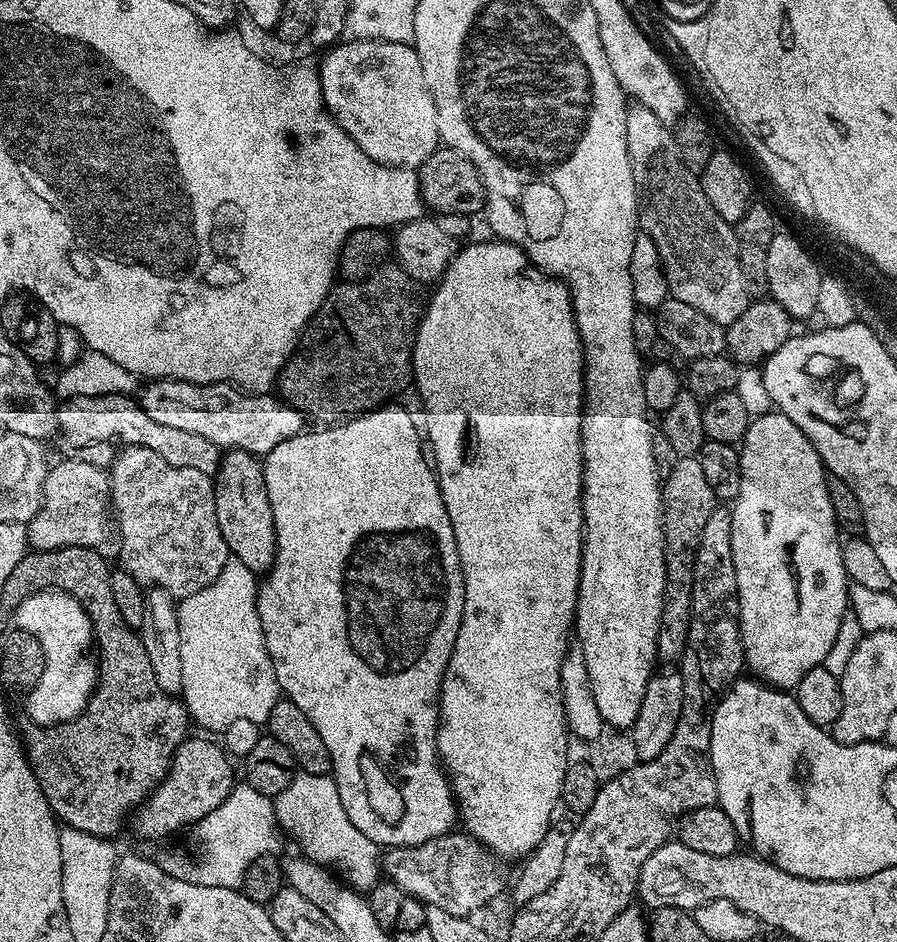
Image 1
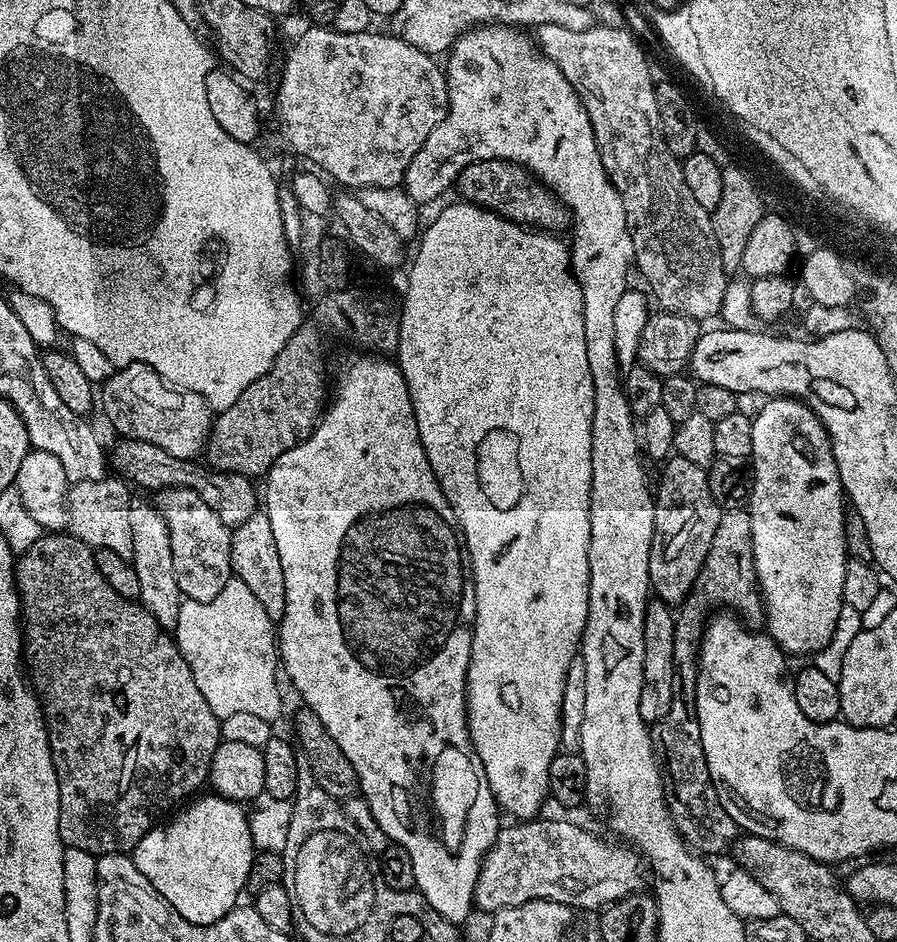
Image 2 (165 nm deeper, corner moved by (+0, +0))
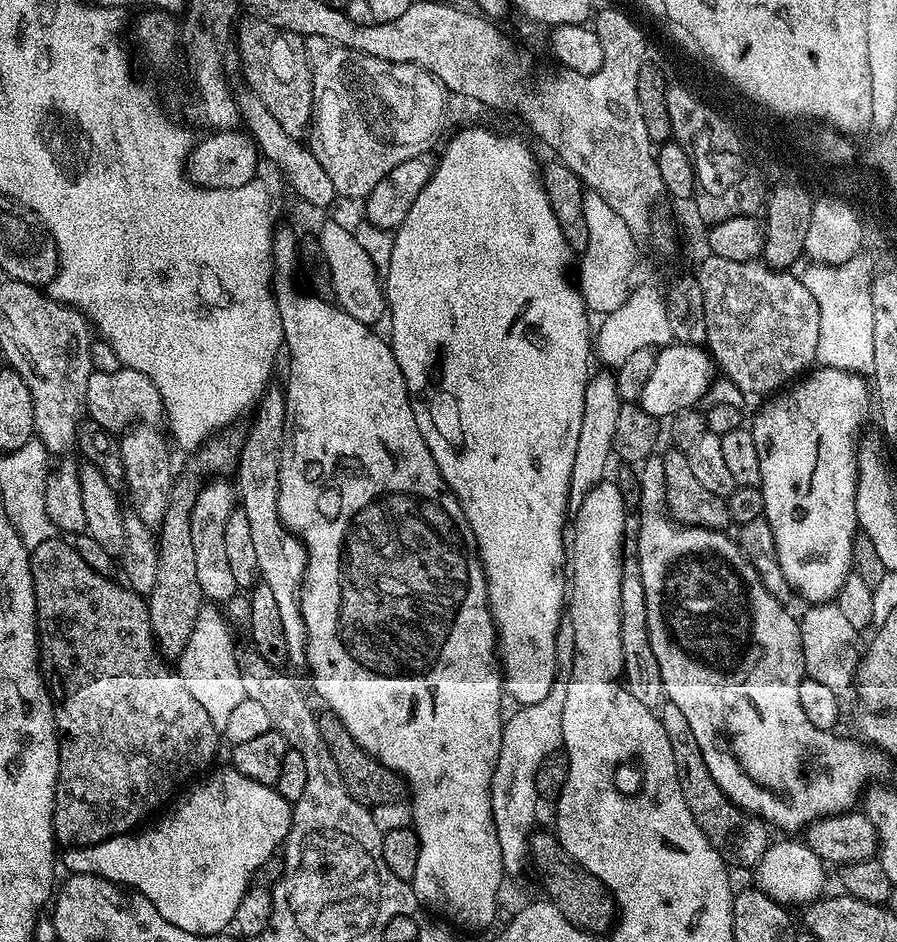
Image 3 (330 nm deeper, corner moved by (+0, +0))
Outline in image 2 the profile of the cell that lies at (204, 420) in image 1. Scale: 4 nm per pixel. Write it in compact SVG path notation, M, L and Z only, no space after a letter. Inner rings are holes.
M148 364L117 367L99 389L98 404L104 407L105 418L120 431L121 437L145 440L174 458L190 461L197 459L196 452L205 449L214 419L213 409L202 396L165 382Z

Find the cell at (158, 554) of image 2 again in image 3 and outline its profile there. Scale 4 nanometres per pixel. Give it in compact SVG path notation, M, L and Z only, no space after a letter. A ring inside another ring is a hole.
M137 422L137 423L133 424L133 425L131 425L131 427L129 427L129 428L127 429L127 431L125 431L125 432L123 433L123 435L121 435L121 436L119 437L119 444L120 444L121 456L122 456L122 465L125 466L124 486L126 487L126 491L128 490L128 498L129 498L129 500L132 502L132 504L130 504L131 511L136 512L136 513L138 514L138 518L142 518L142 522L146 522L146 526L147 526L148 528L150 528L150 529L153 529L153 530L159 529L160 523L162 522L162 518L166 518L166 510L168 509L168 495L170 494L170 490L172 489L172 481L173 481L173 479L174 479L174 471L172 472L172 452L173 452L173 449L170 447L169 441L166 439L166 436L165 436L165 440L166 440L166 441L164 441L164 436L163 436L162 433L159 432L160 430L161 430L161 429L160 429L159 427L153 426L153 425L151 425L151 424L145 424L145 423L143 423L143 422Z

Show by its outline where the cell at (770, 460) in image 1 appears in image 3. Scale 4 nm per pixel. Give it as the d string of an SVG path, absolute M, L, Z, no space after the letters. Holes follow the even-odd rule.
M817 367L809 371L803 378L797 379L791 386L775 393L760 408L760 413L750 420L750 431L754 442L758 446L758 458L762 466L760 475L759 490L764 499L764 519L770 522L770 530L774 530L774 546L778 554L778 566L782 566L782 574L786 574L786 582L796 591L797 597L801 601L806 600L809 605L826 604L835 601L838 590L842 590L842 582L852 570L852 559L850 550L852 549L852 538L857 531L856 522L856 453L858 451L858 439L856 434L860 430L864 419L868 416L868 396L870 400L870 384L863 375L858 372L851 372L846 369L834 369L827 367Z

